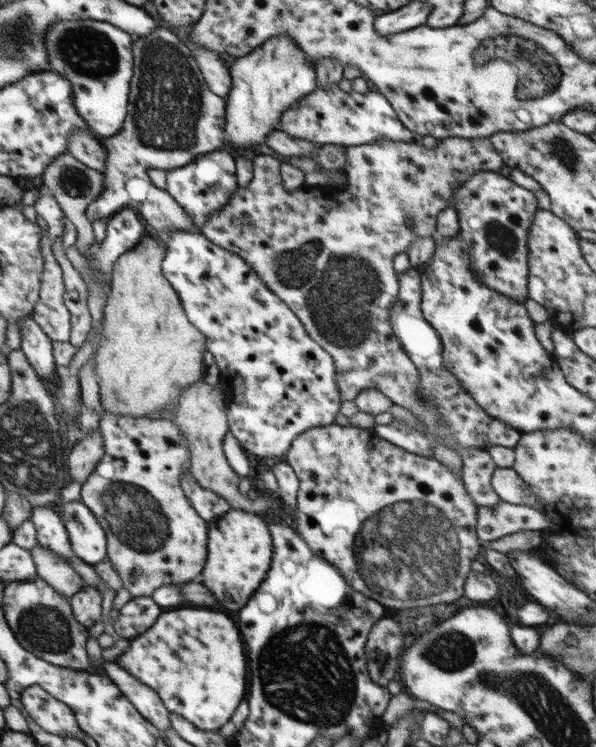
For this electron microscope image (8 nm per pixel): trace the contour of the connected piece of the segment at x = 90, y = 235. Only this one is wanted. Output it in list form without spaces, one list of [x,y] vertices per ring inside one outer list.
[[[62,153],[58,157],[54,157],[54,161],[44,169],[43,184],[46,186],[50,194],[54,195],[59,207],[63,210],[63,214],[68,220],[74,224],[77,230],[77,241],[75,242],[80,254],[86,252],[95,252],[92,249],[95,242],[95,233],[93,226],[87,219],[85,214],[88,204],[99,198],[100,192],[104,189],[104,175],[102,172],[88,168],[88,166],[78,162],[70,153]]]

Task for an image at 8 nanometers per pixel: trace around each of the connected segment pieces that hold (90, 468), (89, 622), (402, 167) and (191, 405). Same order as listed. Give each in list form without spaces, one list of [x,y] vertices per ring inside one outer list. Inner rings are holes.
[[[93,433],[80,443],[69,447],[67,456],[67,468],[69,469],[70,480],[76,480],[84,484],[92,475],[96,464],[104,455],[104,442],[100,434]]]
[[[87,584],[69,599],[74,616],[88,628],[101,620],[102,601],[99,590]]]
[[[448,137],[443,138],[434,145],[434,147],[425,147],[417,140],[412,140],[411,142],[392,142],[392,140],[377,140],[372,144],[362,144],[358,146],[351,146],[346,149],[346,175],[347,175],[347,188],[345,188],[345,194],[338,196],[340,204],[334,206],[334,204],[328,204],[332,202],[332,198],[316,198],[316,196],[308,196],[308,236],[306,236],[306,192],[290,192],[283,188],[282,176],[280,176],[280,165],[281,162],[278,161],[276,156],[272,155],[257,155],[253,159],[253,178],[248,184],[247,188],[240,189],[237,192],[237,195],[230,200],[229,204],[222,206],[222,210],[216,210],[212,216],[208,216],[206,224],[204,224],[203,234],[214,244],[220,245],[222,248],[229,249],[230,252],[237,253],[238,256],[243,257],[252,267],[255,273],[261,277],[262,282],[270,288],[276,296],[279,296],[279,299],[282,302],[286,303],[286,306],[296,314],[296,316],[301,320],[301,323],[304,325],[308,336],[314,340],[314,342],[320,344],[332,358],[334,358],[334,366],[336,366],[336,384],[337,390],[339,391],[339,396],[342,401],[356,399],[356,396],[361,391],[366,389],[377,389],[379,392],[382,392],[394,405],[398,405],[408,409],[412,412],[422,424],[429,425],[427,428],[434,432],[434,435],[437,435],[437,440],[452,448],[454,452],[458,453],[458,456],[462,459],[462,476],[464,484],[466,484],[466,490],[474,499],[474,503],[478,506],[488,506],[492,507],[500,501],[502,501],[498,494],[494,492],[494,488],[491,485],[491,478],[493,473],[497,470],[496,464],[492,461],[488,450],[477,448],[477,447],[462,447],[458,445],[455,438],[453,438],[453,433],[449,430],[449,427],[443,418],[439,418],[439,410],[437,408],[430,408],[431,402],[425,402],[425,398],[421,394],[420,386],[420,373],[418,373],[418,368],[410,360],[410,357],[404,352],[402,345],[391,326],[391,308],[398,296],[399,292],[399,282],[397,278],[397,272],[394,268],[394,255],[408,250],[408,247],[412,242],[420,237],[430,237],[433,236],[437,228],[438,222],[438,213],[448,205],[448,201],[451,199],[451,193],[454,193],[453,188],[455,188],[456,183],[464,183],[472,175],[476,174],[478,171],[500,171],[504,166],[504,160],[500,156],[500,153],[494,149],[492,141],[488,137],[476,137],[471,139],[465,139],[460,137]],[[324,256],[328,258],[328,264],[326,264],[326,284],[324,284]]]
[[[206,381],[194,383],[181,396],[181,402],[175,405],[174,413],[168,413],[167,419],[175,422],[185,436],[188,449],[191,450],[191,476],[204,490],[210,490],[224,500],[228,500],[234,510],[246,512],[262,512],[271,505],[277,504],[272,497],[260,495],[257,499],[249,500],[242,495],[238,484],[242,478],[228,466],[226,456],[222,452],[222,440],[229,432],[227,396],[221,386],[210,386]]]

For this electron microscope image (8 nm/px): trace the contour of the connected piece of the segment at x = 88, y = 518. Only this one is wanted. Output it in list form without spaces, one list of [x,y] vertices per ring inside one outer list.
[[[81,500],[64,504],[61,512],[72,549],[84,562],[95,565],[108,559],[108,538],[104,526]]]

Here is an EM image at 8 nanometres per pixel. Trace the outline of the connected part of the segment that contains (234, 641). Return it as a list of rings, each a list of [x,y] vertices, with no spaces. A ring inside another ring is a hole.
[[[180,607],[162,611],[154,626],[131,639],[129,647],[116,656],[114,663],[118,663],[120,668],[158,692],[170,712],[182,715],[203,731],[221,729],[232,718],[238,704],[246,696],[248,662],[244,654],[244,642],[236,624],[228,616],[218,612]]]

